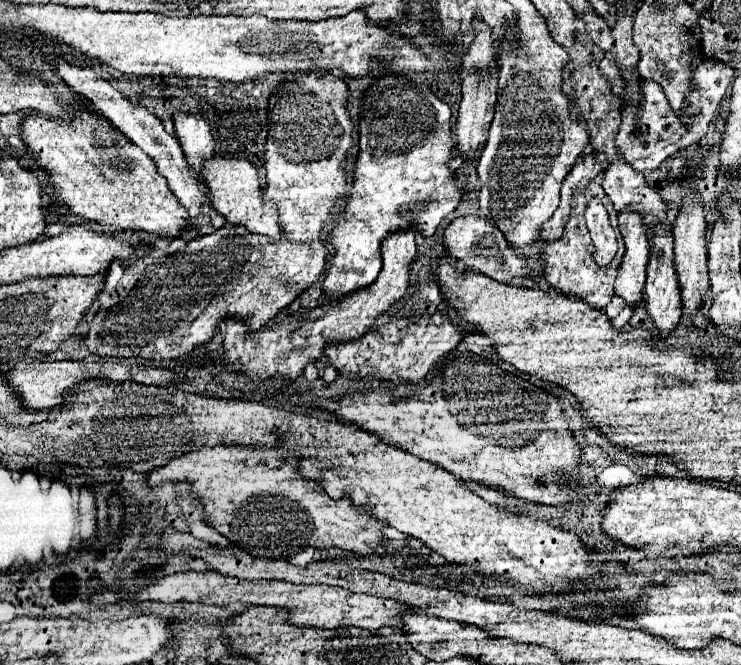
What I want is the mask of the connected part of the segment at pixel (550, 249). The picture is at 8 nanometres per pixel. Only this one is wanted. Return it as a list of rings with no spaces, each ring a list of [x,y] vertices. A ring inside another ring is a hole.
[[[597,174],[591,180],[591,184],[587,184],[591,188],[585,188],[585,194],[579,194],[579,196],[573,198],[571,218],[569,218],[569,224],[565,228],[563,240],[557,240],[555,244],[547,244],[547,248],[543,252],[543,260],[547,260],[545,280],[549,282],[549,286],[553,286],[555,290],[559,290],[561,294],[565,294],[569,298],[579,298],[579,300],[591,304],[597,310],[603,310],[611,302],[611,298],[615,294],[613,292],[613,284],[615,284],[615,276],[617,276],[617,270],[619,270],[619,264],[621,264],[621,258],[623,258],[623,252],[625,252],[623,240],[619,240],[619,252],[617,252],[615,260],[609,266],[597,266],[595,260],[593,260],[591,238],[589,238],[589,232],[587,232],[587,226],[585,226],[583,210],[585,210],[585,204],[587,204],[585,198],[591,198],[591,196],[599,196],[609,208],[609,200],[605,198],[601,182],[603,182],[603,176]]]

